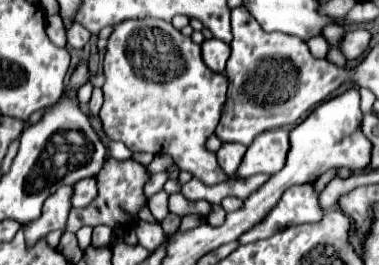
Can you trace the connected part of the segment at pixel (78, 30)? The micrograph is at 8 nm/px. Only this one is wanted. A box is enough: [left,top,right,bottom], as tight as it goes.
[66,24,92,50]

